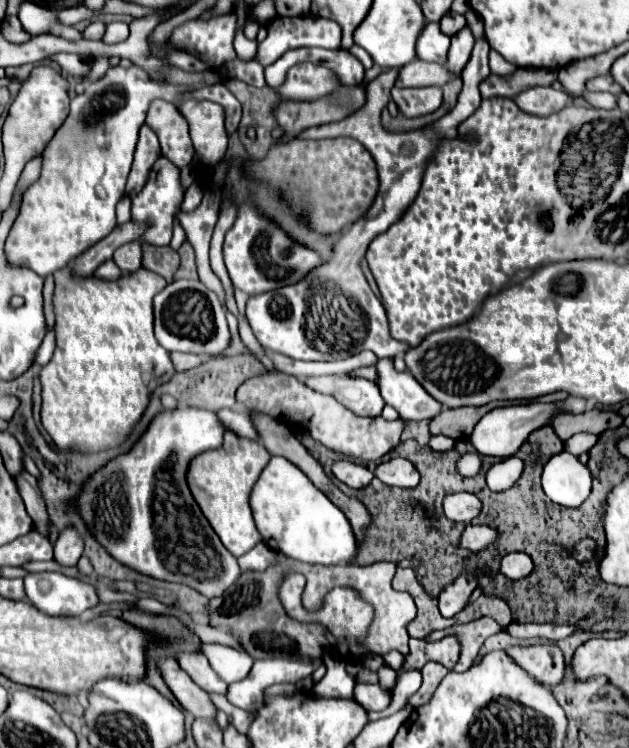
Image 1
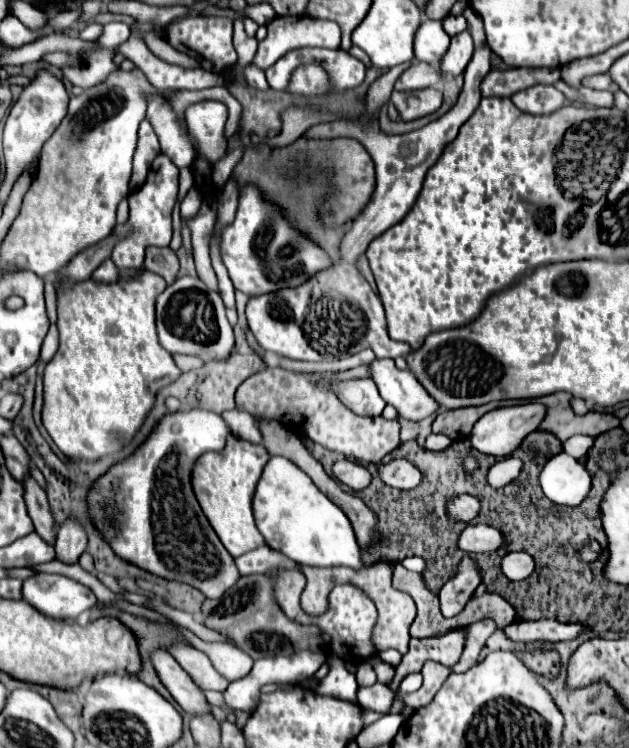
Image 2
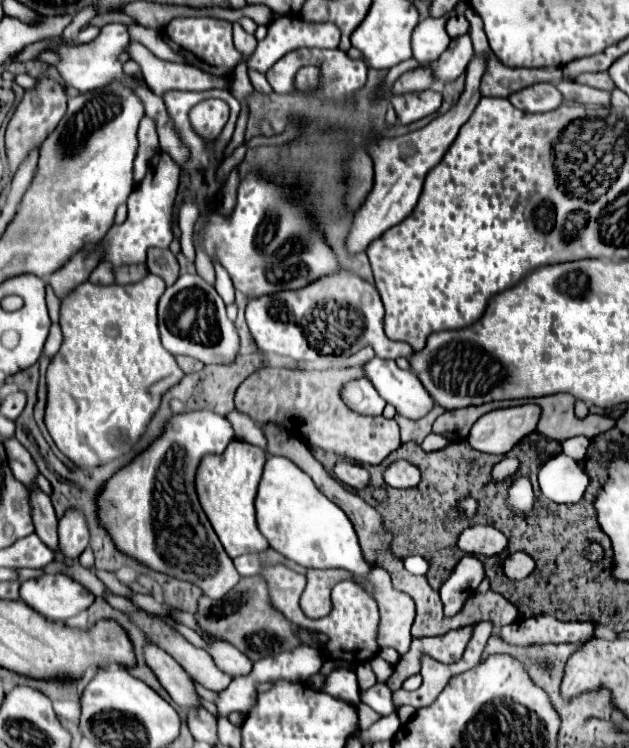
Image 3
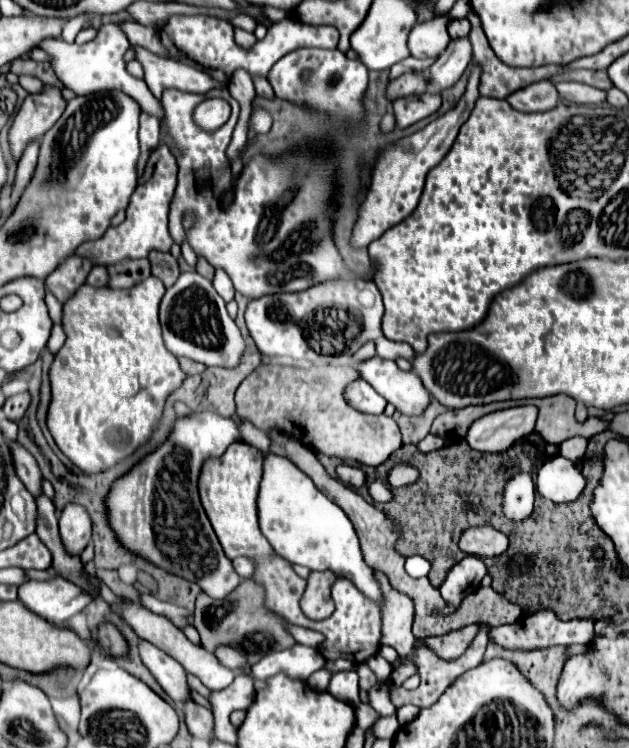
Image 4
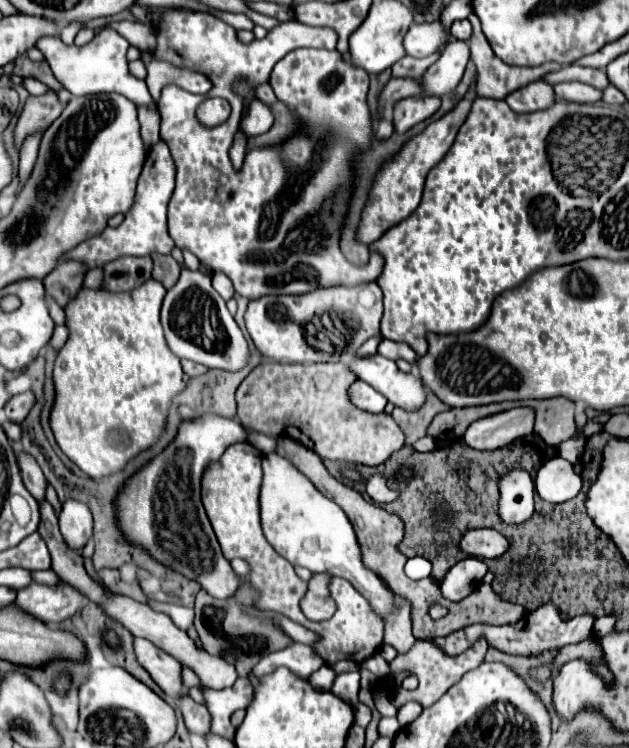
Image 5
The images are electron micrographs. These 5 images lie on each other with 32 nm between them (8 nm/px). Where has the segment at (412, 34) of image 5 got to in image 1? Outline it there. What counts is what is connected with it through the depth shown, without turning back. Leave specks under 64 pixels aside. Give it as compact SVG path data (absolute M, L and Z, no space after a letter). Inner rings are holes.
M426 22L418 40L416 40L416 56L424 62L444 64L450 48L450 38L440 32L438 22Z

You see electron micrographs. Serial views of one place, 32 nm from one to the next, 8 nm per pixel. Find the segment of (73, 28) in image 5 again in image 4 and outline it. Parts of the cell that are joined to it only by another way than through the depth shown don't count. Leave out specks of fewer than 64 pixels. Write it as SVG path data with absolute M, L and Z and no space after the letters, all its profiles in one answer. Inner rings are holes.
M76 16L66 22L62 28L61 38L67 43L74 43L80 30L88 25L88 16Z

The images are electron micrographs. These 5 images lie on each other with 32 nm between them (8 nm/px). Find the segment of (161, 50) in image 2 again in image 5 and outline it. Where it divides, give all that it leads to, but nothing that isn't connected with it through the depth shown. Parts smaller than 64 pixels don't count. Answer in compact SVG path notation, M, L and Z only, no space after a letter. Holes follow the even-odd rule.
M122 20L122 22L110 22L110 24L102 26L102 28L96 28L94 34L100 34L100 30L104 30L104 28L112 28L112 30L120 32L120 34L130 42L130 46L136 46L136 48L140 48L140 50L148 50L148 52L150 52L150 50L154 50L154 46L156 46L156 40L154 40L154 28L152 28L150 24L128 22L128 20Z

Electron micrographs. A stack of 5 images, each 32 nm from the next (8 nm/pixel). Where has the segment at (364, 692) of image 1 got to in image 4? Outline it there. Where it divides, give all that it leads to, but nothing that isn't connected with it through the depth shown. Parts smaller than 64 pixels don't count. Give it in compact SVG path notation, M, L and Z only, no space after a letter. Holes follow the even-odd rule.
M376 684L370 692L370 706L380 716L391 716L396 714L397 709L394 708L394 704L390 702L390 690L386 684Z

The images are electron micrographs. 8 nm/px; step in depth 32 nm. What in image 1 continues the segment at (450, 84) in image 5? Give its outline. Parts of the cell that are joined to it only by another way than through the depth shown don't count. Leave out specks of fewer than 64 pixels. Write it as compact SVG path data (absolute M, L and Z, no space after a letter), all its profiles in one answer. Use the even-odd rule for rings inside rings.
M464 28L456 36L452 36L452 44L450 44L444 68L448 68L448 72L452 72L452 74L460 74L470 60L472 48L474 48L472 32L470 32L470 28Z

